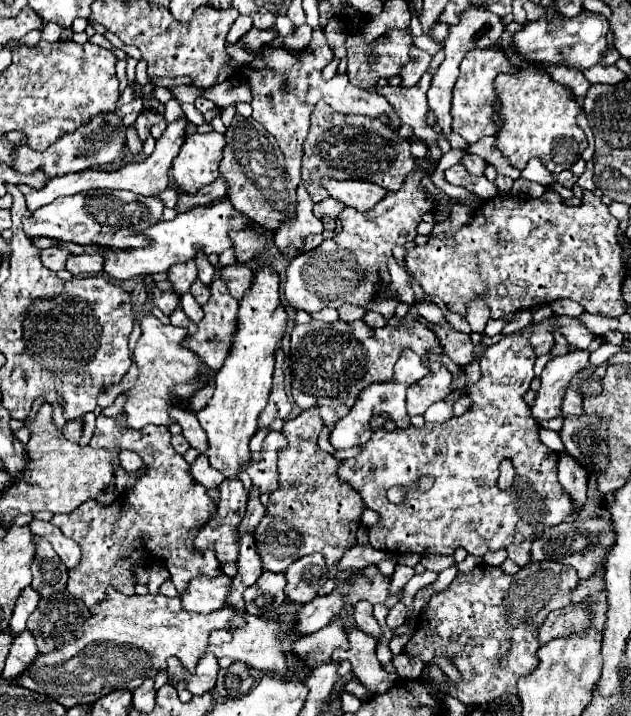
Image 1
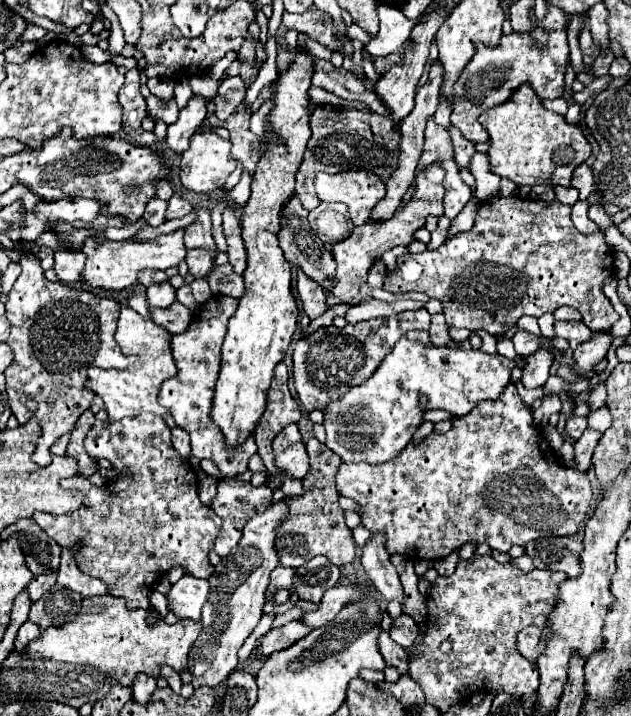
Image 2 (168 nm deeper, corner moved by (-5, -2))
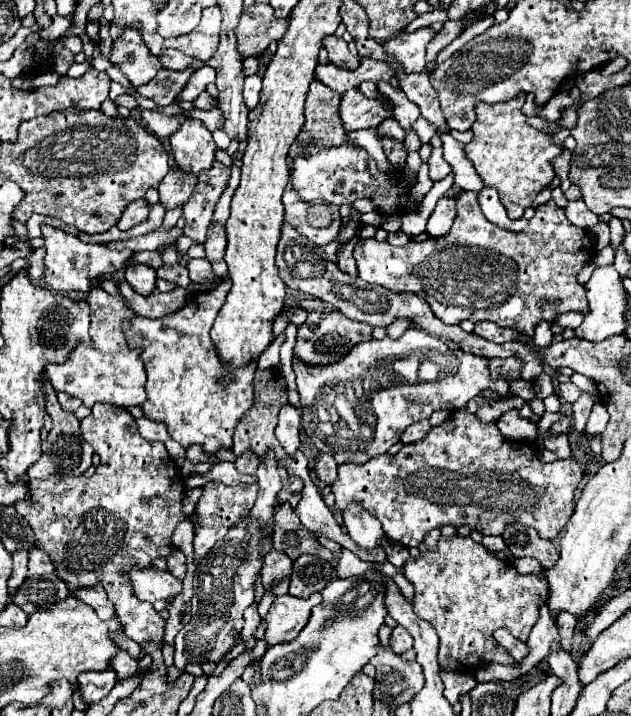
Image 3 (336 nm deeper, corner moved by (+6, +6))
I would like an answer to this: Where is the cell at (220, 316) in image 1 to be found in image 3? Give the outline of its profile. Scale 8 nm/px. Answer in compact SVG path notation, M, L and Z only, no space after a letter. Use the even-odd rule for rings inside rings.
M228 280L220 282L214 290L206 292L194 292L186 298L186 304L164 318L150 320L136 316L132 322L126 322L126 338L130 346L142 348L142 358L144 366L148 372L148 382L146 382L146 402L142 404L146 418L164 422L168 426L168 432L172 440L176 440L180 446L200 446L206 454L216 454L222 448L232 448L232 436L236 430L236 424L242 420L242 416L250 410L252 400L254 400L254 388L252 388L252 376L256 366L244 366L240 368L240 384L228 386L228 390L220 390L216 386L216 374L224 370L220 366L220 358L216 358L216 350L210 340L210 328L212 322L224 304L224 298L228 294Z

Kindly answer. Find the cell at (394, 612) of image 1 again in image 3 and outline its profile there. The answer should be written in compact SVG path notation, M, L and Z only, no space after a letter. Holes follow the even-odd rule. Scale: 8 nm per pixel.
M396 626L390 634L390 648L396 650L398 654L402 654L404 650L412 648L412 636L402 626Z

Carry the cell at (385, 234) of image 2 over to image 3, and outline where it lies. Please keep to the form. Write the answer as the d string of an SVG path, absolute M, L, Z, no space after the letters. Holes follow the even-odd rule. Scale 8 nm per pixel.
M434 148L432 150L432 154L428 158L428 166L430 166L430 178L432 180L442 180L452 172L450 164L442 156L442 148Z

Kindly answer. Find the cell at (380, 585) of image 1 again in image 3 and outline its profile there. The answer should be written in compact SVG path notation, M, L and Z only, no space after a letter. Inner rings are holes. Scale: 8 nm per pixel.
M314 592L308 600L300 600L296 596L276 596L274 604L266 616L266 642L274 646L278 642L294 640L300 630L306 626L310 618L310 608L322 604L322 594Z

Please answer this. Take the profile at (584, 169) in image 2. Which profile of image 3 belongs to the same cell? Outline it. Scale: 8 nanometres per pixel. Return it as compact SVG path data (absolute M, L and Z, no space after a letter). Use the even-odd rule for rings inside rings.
M564 148L564 152L562 152L560 156L554 158L554 170L556 170L556 176L558 176L562 182L568 182L568 180L570 180L568 168L570 168L570 150Z

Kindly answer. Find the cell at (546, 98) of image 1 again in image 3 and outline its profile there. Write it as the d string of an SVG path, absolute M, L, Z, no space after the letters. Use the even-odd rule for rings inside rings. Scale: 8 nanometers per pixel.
M518 94L500 104L476 104L476 122L472 124L472 142L466 144L466 156L472 160L476 172L486 186L494 186L500 192L502 204L508 214L524 214L532 206L536 194L548 188L554 180L552 160L562 152L562 144L552 142L552 134L532 128L522 114L526 94Z

